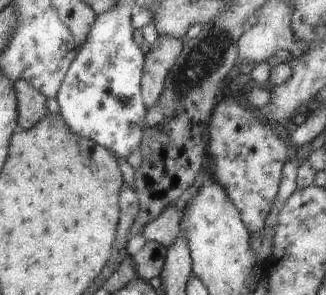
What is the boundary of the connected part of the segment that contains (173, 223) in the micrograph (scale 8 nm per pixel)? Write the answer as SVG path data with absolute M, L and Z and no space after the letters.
M169 206L155 221L144 227L141 242L157 242L168 249L181 237L182 212Z

